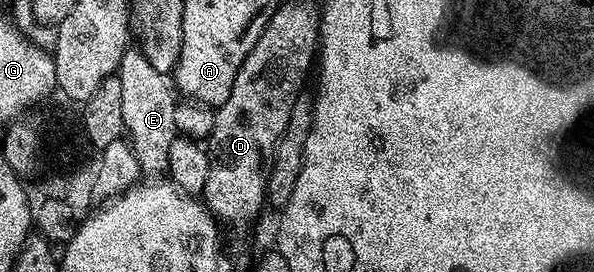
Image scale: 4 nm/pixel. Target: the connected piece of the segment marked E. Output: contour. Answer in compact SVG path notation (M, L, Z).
M127 49L118 65L116 76L121 86L121 104L123 105L123 125L128 142L134 148L139 165L143 172L162 173L171 166L168 161L168 149L172 141L179 138L175 114L178 107L175 88L171 80L161 75L148 61L140 49Z

